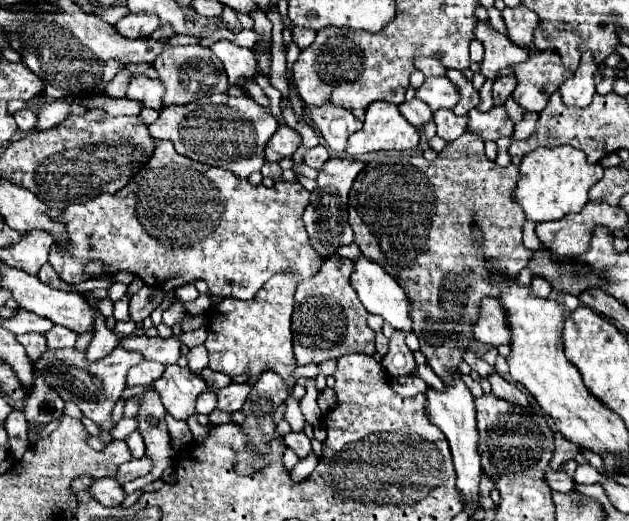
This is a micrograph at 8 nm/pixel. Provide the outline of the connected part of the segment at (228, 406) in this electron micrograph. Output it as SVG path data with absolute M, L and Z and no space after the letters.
M236 382L228 384L226 388L220 388L216 392L216 396L218 396L216 408L222 410L222 412L228 412L228 414L234 412L234 410L240 410L244 406L246 398L248 398L250 388L252 386L248 386L248 384L236 384Z

